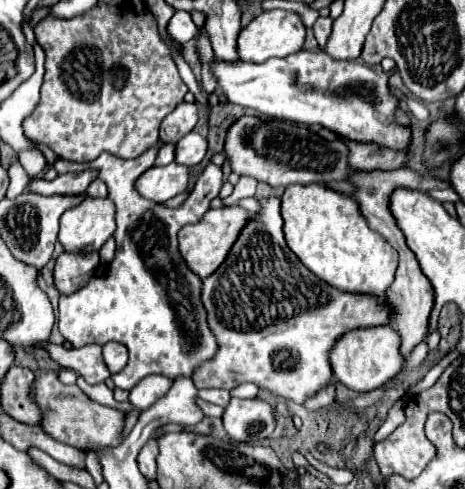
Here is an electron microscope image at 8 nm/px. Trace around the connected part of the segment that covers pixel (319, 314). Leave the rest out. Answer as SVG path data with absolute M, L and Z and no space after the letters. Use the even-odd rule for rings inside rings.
M266 198L260 200L260 206L262 206L260 214L252 218L240 232L240 238L232 246L226 262L212 276L204 278L202 302L208 312L210 330L214 332L220 348L212 360L204 362L204 366L200 366L194 372L194 384L196 388L232 390L238 384L254 382L276 396L302 404L308 398L312 398L312 394L318 394L318 390L334 382L328 354L336 338L360 326L364 328L388 326L392 308L386 304L384 298L372 294L342 292L320 280L316 274L312 274L286 246L282 234L280 200Z

